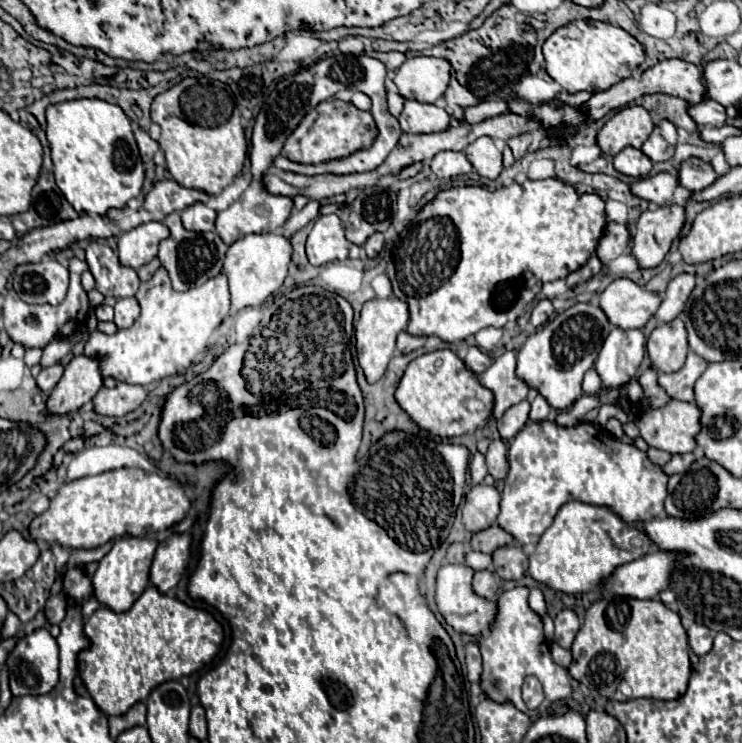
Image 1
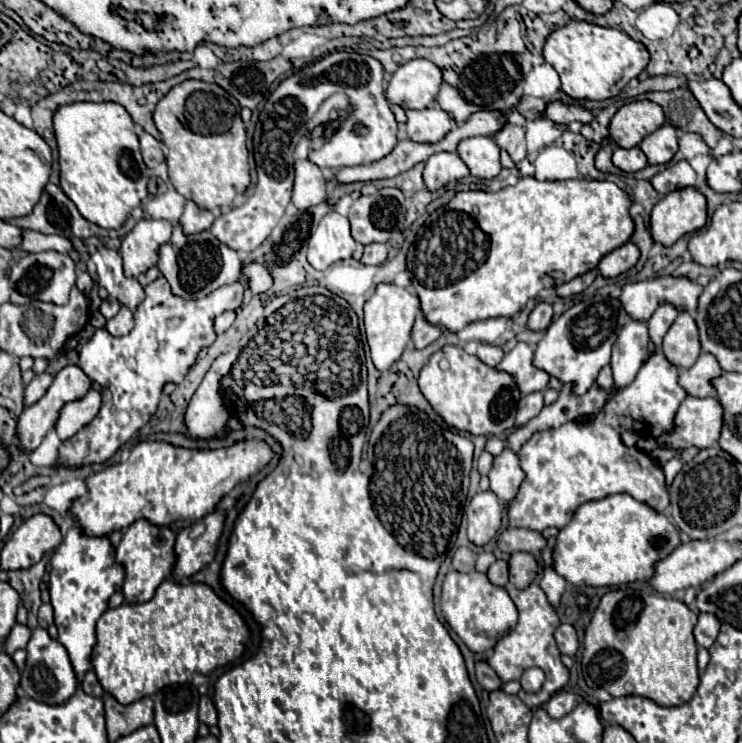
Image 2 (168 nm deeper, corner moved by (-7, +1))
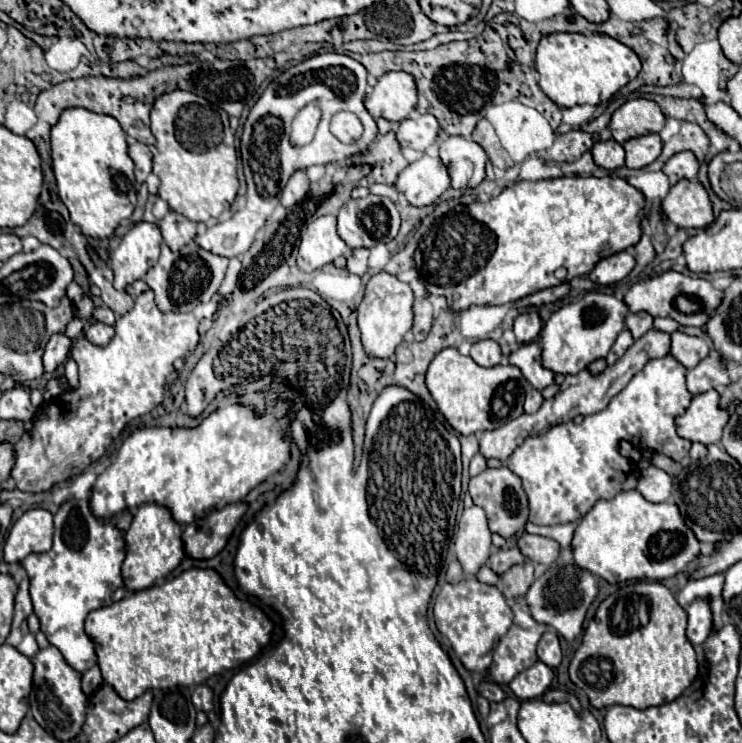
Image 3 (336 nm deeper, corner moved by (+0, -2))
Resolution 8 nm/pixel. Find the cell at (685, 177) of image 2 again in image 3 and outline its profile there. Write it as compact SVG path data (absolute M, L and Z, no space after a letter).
M680 152L678 156L672 156L664 164L662 172L670 178L670 184L676 184L682 178L696 180L698 168L700 168L700 164L698 164L698 160L696 160L696 156L692 152Z

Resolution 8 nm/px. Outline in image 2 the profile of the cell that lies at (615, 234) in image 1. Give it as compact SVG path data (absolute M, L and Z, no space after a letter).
M627 241L625 245L621 245L621 247L617 247L615 251L607 253L607 255L599 261L597 269L599 269L599 273L601 273L603 277L617 277L617 275L621 275L623 271L631 269L631 267L637 263L637 259L639 259L639 249L637 249L637 245L635 245L633 241Z

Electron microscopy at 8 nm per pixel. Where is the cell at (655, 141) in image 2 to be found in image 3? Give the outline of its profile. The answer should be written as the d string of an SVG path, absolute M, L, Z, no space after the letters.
M658 134L638 136L634 140L626 140L626 144L622 144L622 146L626 150L628 168L644 168L644 166L652 164L662 152L662 140Z

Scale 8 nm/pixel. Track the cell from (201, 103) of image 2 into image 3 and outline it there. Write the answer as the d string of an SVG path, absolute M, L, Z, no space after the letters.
M174 90L162 94L150 112L152 134L156 136L154 174L160 178L158 196L168 202L170 210L192 222L218 218L236 198L236 148L234 132L206 98L192 92Z

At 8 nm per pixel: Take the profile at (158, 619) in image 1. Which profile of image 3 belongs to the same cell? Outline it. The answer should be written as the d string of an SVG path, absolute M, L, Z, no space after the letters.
M212 568L184 570L172 580L154 584L106 608L98 608L86 618L86 632L96 642L102 676L124 700L134 700L152 688L196 686L214 674L238 668L250 662L270 642L272 630L274 622L260 608L238 598L236 590Z

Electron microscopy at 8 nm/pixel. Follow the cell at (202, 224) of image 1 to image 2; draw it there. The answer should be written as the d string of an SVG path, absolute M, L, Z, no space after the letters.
M187 201L185 205L185 211L179 219L179 223L183 225L183 233L185 235L195 235L195 233L201 233L205 229L209 229L215 221L215 215L207 209L201 209L197 203L193 201Z

